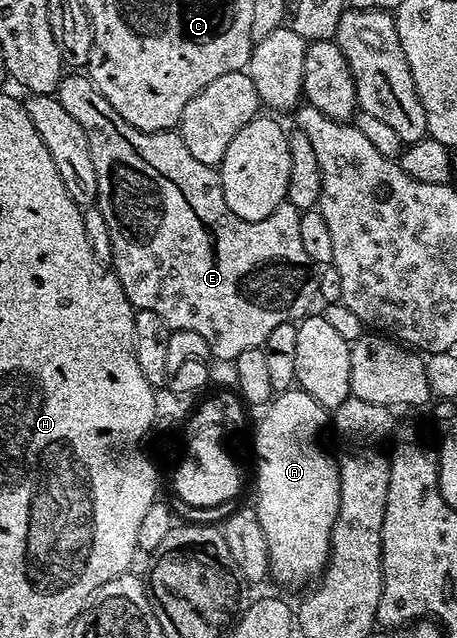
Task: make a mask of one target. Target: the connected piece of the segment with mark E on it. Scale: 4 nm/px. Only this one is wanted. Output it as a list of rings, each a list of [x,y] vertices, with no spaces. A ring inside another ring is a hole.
[[[69,72],[62,77],[59,88],[57,89],[56,98],[59,104],[63,104],[63,108],[67,108],[68,114],[83,127],[83,132],[87,132],[87,145],[91,147],[91,161],[95,163],[95,180],[99,184],[99,192],[97,193],[97,201],[95,203],[97,209],[101,210],[103,219],[107,222],[107,230],[110,232],[111,248],[113,249],[113,260],[111,269],[117,275],[119,284],[123,288],[123,292],[127,296],[127,300],[133,306],[134,311],[146,310],[147,312],[155,312],[155,316],[159,316],[169,326],[170,331],[186,330],[187,332],[196,332],[197,335],[203,336],[203,340],[207,340],[207,348],[210,355],[214,359],[223,362],[232,362],[239,356],[239,352],[247,352],[247,348],[255,348],[256,346],[264,347],[267,336],[271,336],[271,331],[279,324],[287,324],[288,322],[297,322],[306,317],[310,313],[309,310],[313,306],[313,302],[318,301],[318,292],[320,284],[318,263],[311,260],[311,256],[307,256],[307,252],[303,249],[303,239],[299,237],[299,220],[301,219],[301,211],[295,208],[295,204],[291,204],[288,200],[281,202],[279,208],[275,208],[275,212],[271,212],[271,216],[267,216],[263,220],[255,220],[248,222],[239,216],[235,216],[235,212],[231,212],[231,208],[227,208],[227,200],[223,200],[223,184],[221,183],[220,173],[214,167],[203,164],[203,160],[195,160],[195,156],[191,156],[191,152],[187,152],[187,144],[183,144],[180,133],[164,130],[163,132],[143,132],[139,128],[135,128],[135,124],[127,124],[127,120],[123,120],[123,116],[119,116],[119,112],[115,112],[115,108],[111,108],[111,104],[107,104],[107,96],[103,96],[103,92],[99,92],[99,88],[95,88],[93,79],[81,72]]]

